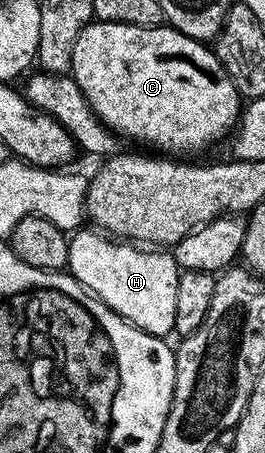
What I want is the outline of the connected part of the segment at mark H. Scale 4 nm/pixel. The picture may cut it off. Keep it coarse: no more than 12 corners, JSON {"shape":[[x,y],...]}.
{"shape":[[81,228],[68,273],[120,318],[174,333],[172,253]]}

